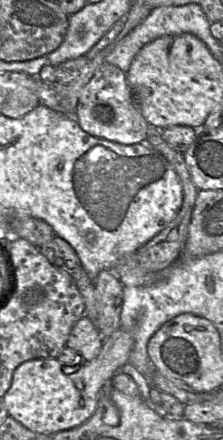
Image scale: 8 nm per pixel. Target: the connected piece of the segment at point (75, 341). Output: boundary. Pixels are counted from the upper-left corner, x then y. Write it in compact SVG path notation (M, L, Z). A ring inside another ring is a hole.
M83 316L74 324L66 347L74 349L86 362L90 362L99 355L103 339L95 324L88 317Z

